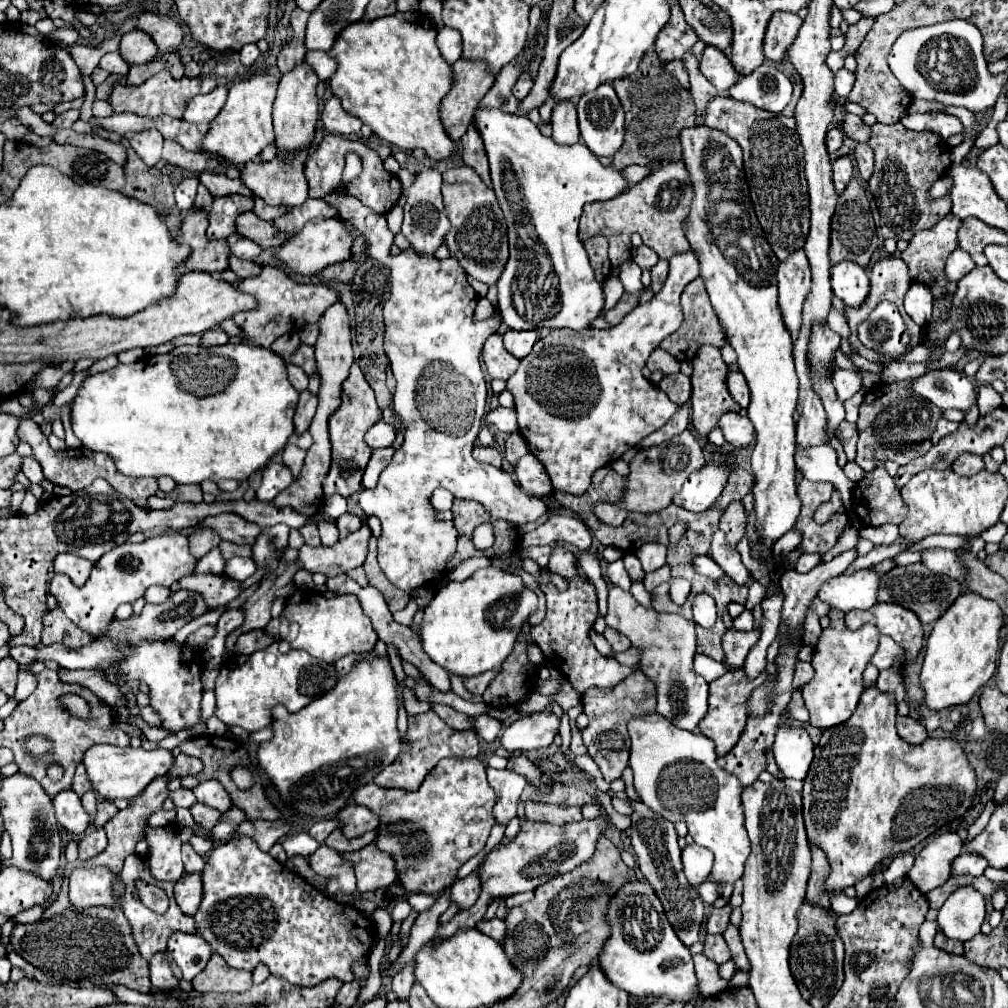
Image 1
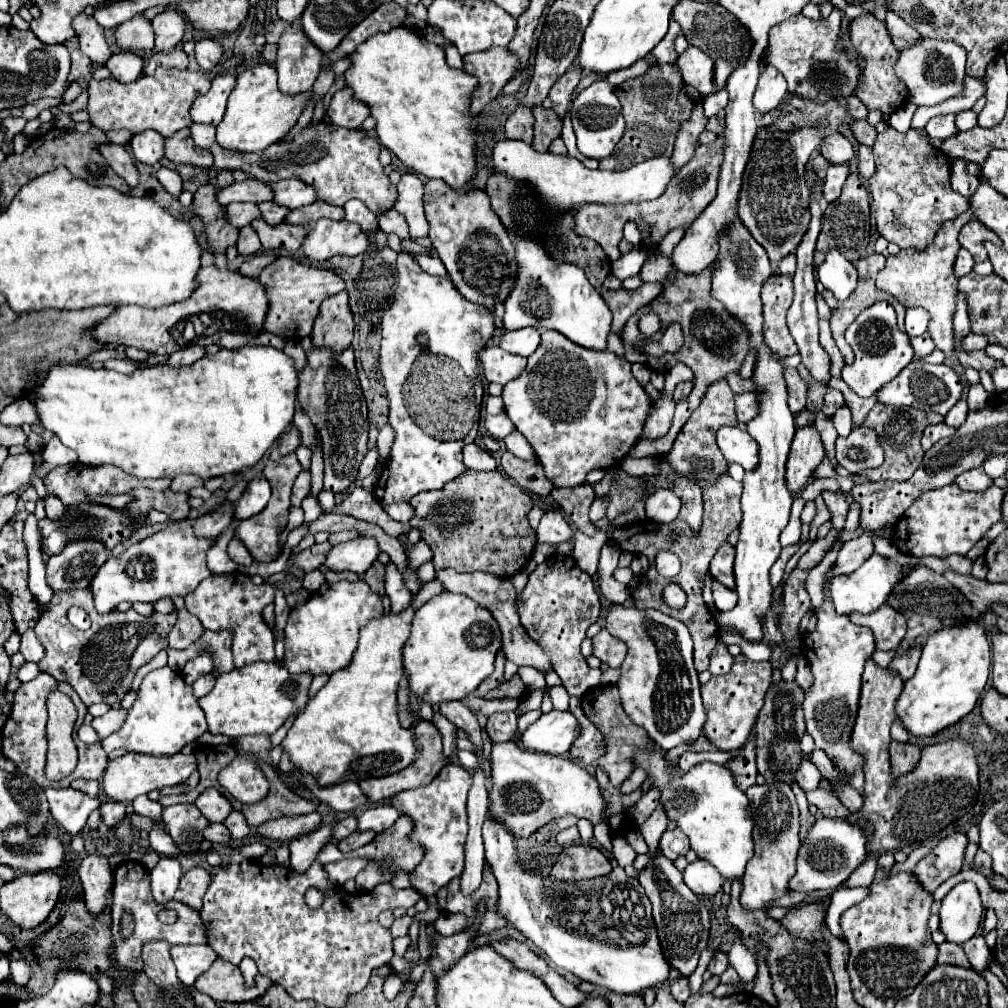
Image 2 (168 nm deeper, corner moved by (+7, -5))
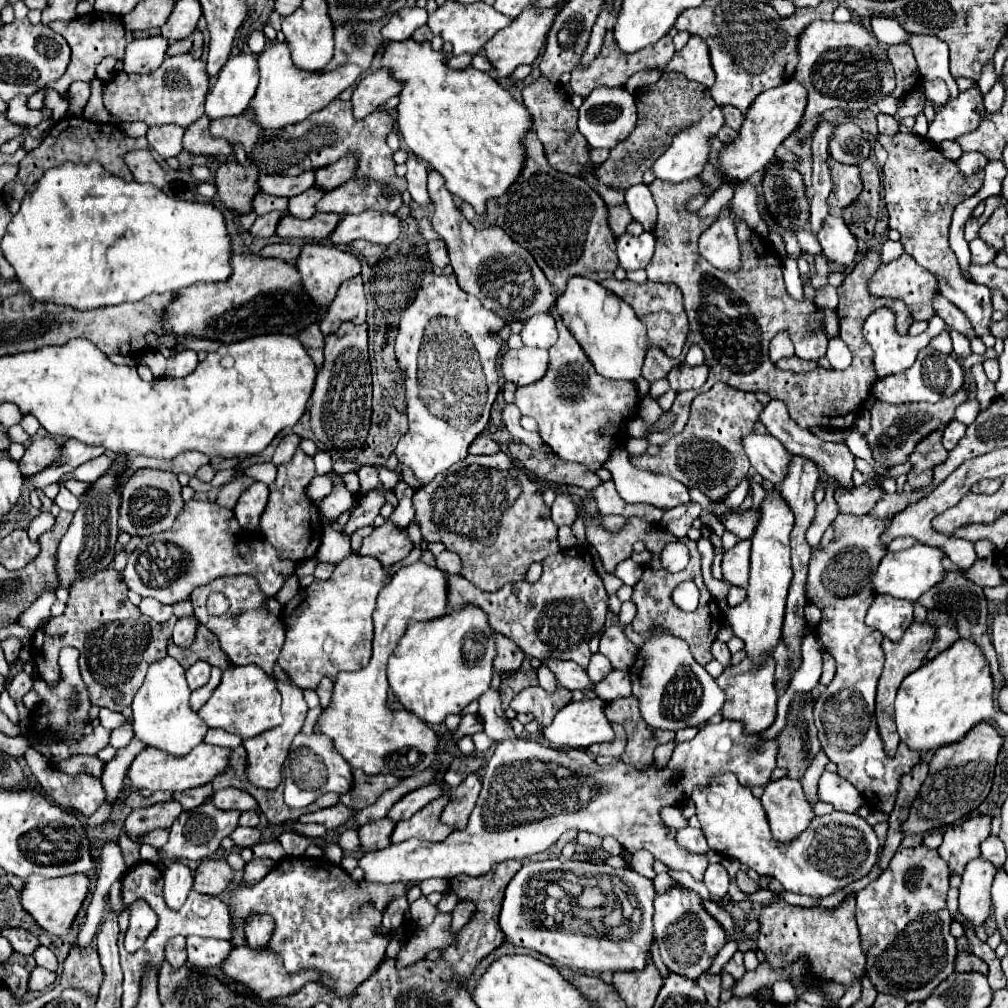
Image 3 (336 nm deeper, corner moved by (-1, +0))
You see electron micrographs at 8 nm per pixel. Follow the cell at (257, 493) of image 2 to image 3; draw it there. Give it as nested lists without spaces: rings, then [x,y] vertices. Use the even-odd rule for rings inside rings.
[[[254,483],[240,495],[234,513],[244,531],[258,531],[260,527],[260,515],[266,507],[268,501],[268,485],[264,483]]]

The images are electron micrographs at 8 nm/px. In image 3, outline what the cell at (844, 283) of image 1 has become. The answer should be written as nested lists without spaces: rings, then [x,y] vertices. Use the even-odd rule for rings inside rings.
[[[828,215],[818,231],[818,241],[824,255],[830,261],[852,267],[856,257],[856,237],[848,231],[848,225],[840,215]]]

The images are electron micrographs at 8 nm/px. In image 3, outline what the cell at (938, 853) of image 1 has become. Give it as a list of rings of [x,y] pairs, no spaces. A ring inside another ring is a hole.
[[[980,815],[944,831],[938,853],[948,863],[952,875],[962,875],[966,863],[980,855],[980,843],[990,835],[990,823],[990,815]]]

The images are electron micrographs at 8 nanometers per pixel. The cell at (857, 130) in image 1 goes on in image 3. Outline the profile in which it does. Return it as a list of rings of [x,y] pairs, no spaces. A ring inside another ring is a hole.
[[[878,115],[878,131],[880,133],[884,133],[884,135],[894,135],[894,133],[898,133],[898,129],[900,129],[900,123],[892,117],[892,115]]]

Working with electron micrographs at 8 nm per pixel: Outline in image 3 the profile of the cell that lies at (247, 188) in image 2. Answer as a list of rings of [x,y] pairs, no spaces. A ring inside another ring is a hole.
[[[304,171],[304,175],[288,177],[288,175],[260,175],[258,179],[264,193],[294,197],[308,191],[314,185],[314,171]]]

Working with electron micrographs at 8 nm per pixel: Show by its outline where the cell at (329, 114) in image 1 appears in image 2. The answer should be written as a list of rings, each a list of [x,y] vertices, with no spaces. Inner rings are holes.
[[[342,88],[332,96],[330,106],[326,110],[326,120],[342,128],[360,128],[362,122],[368,118],[368,114],[370,114],[368,106],[362,102],[356,102],[352,98],[350,88]]]

